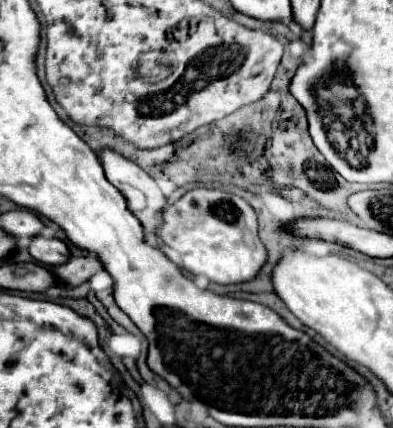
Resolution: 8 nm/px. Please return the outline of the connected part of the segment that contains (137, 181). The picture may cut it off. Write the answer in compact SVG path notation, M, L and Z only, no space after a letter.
M103 148L101 152L99 152L99 156L101 156L101 164L103 164L103 168L105 168L105 174L107 174L107 180L125 196L125 200L127 200L127 208L139 218L139 222L143 224L143 228L145 228L145 234L147 236L151 236L151 234L155 234L157 232L157 226L159 226L159 222L157 222L157 212L165 206L165 196L163 196L163 192L159 190L159 186L155 184L155 180L143 170L143 168L139 168L135 162L131 162L129 158L125 158L125 156L121 156L119 152L115 152L115 150L111 150L111 148Z

